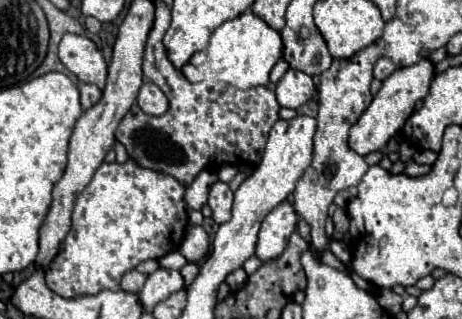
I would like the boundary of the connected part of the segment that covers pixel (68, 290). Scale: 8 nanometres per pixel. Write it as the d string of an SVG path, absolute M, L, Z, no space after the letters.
M134 160L126 164L102 164L92 182L84 188L84 192L76 198L72 212L72 228L64 242L60 244L60 252L50 262L46 270L46 284L58 296L90 296L102 290L118 290L120 278L134 270L144 260L156 260L166 252L172 252L180 246L184 238L184 230L188 224L186 204L182 200L184 186L172 176L158 174L146 168L138 168Z

